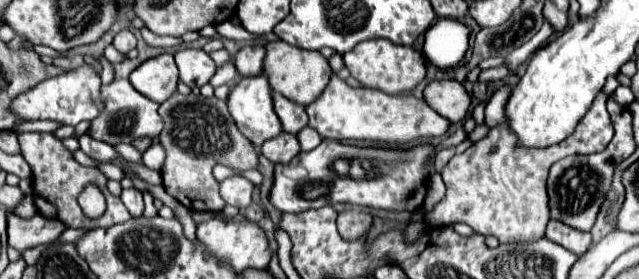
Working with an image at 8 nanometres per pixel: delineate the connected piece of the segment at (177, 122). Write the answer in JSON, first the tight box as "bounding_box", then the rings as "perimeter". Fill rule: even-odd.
{"bounding_box":[159,92,257,210],"perimeter":[[[175,92],[159,106],[159,114],[165,122],[165,128],[159,134],[159,144],[165,148],[165,164],[161,168],[161,176],[167,194],[189,210],[221,210],[225,202],[219,196],[219,182],[213,178],[211,170],[215,164],[225,164],[237,170],[257,168],[257,152],[253,144],[237,130],[227,104],[215,96],[205,98],[193,92]]]}

